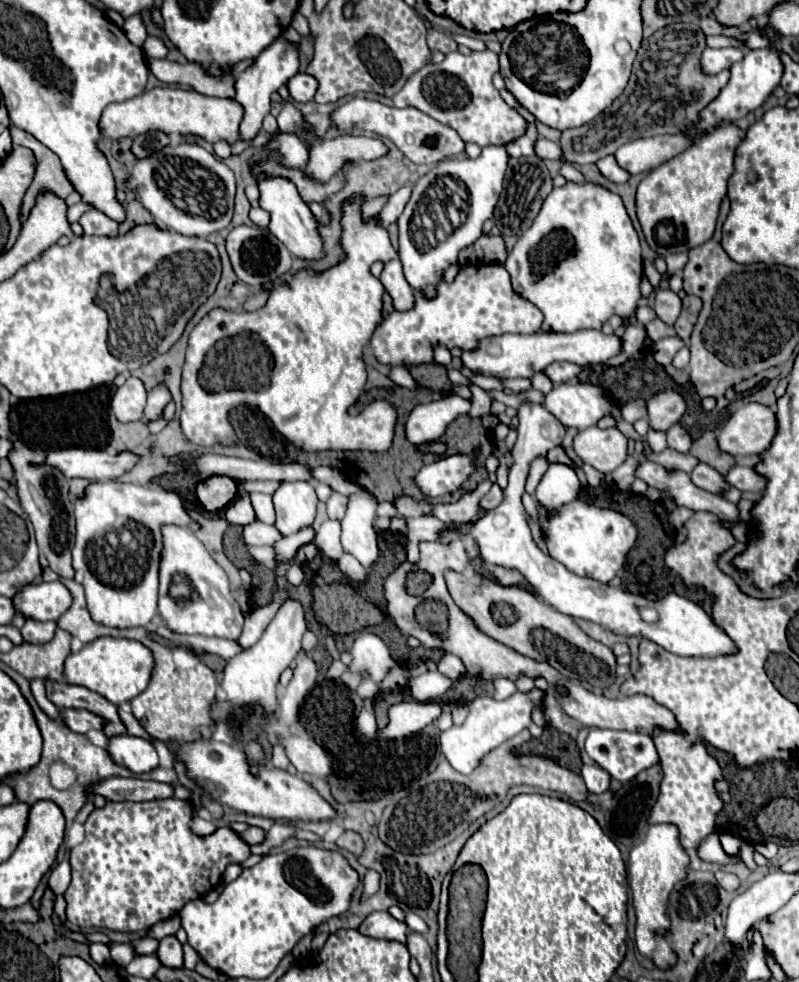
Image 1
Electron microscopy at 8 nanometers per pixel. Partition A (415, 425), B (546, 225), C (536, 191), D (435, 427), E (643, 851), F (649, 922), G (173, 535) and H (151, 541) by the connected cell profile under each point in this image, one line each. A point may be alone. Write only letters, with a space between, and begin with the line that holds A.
A D
B
C
E F
G
H

